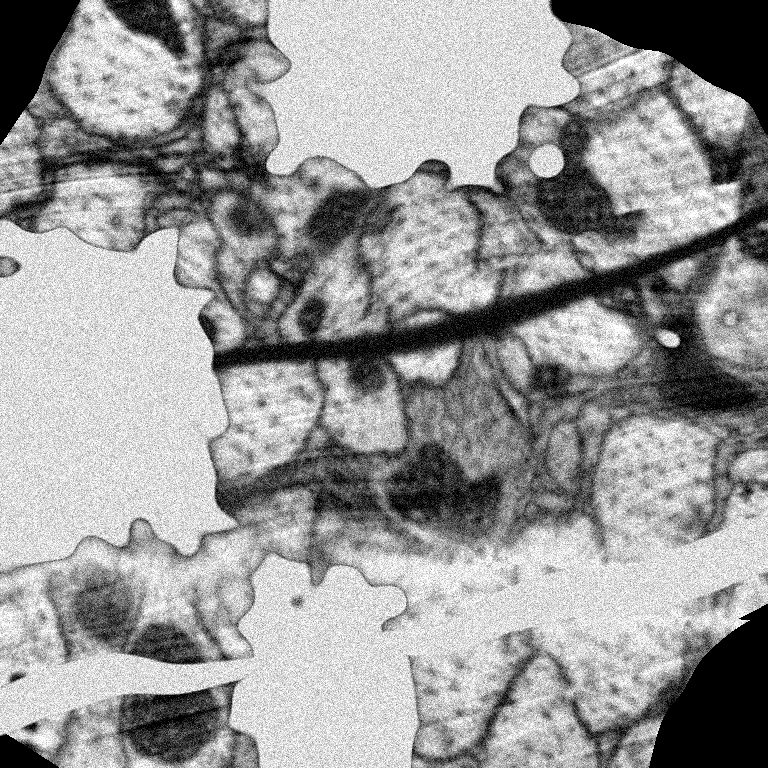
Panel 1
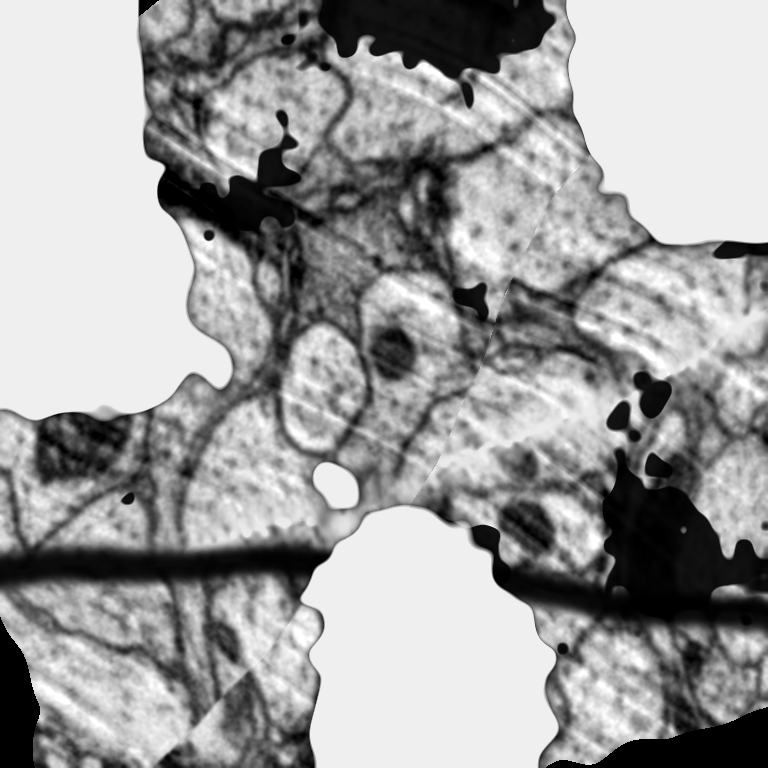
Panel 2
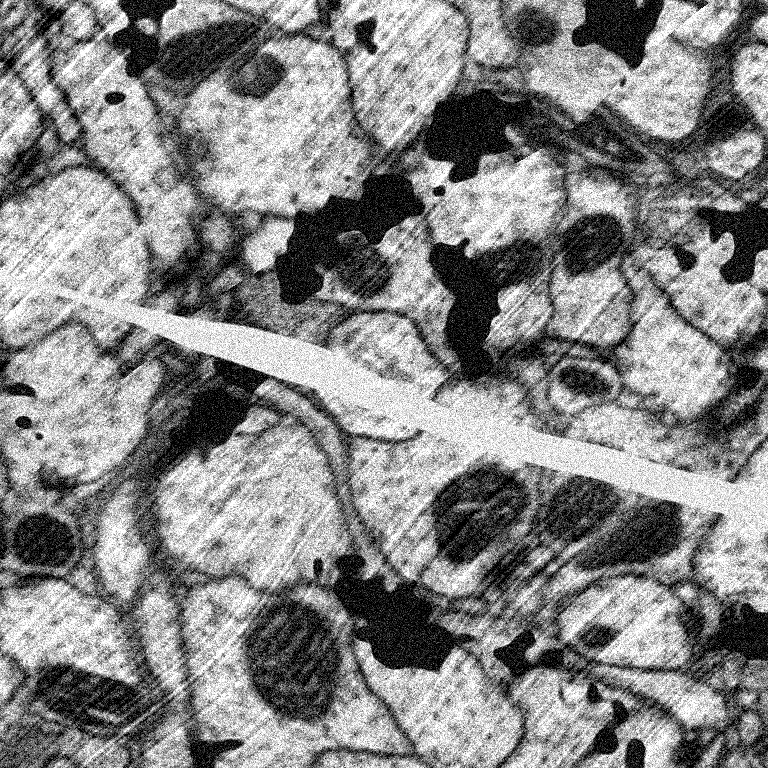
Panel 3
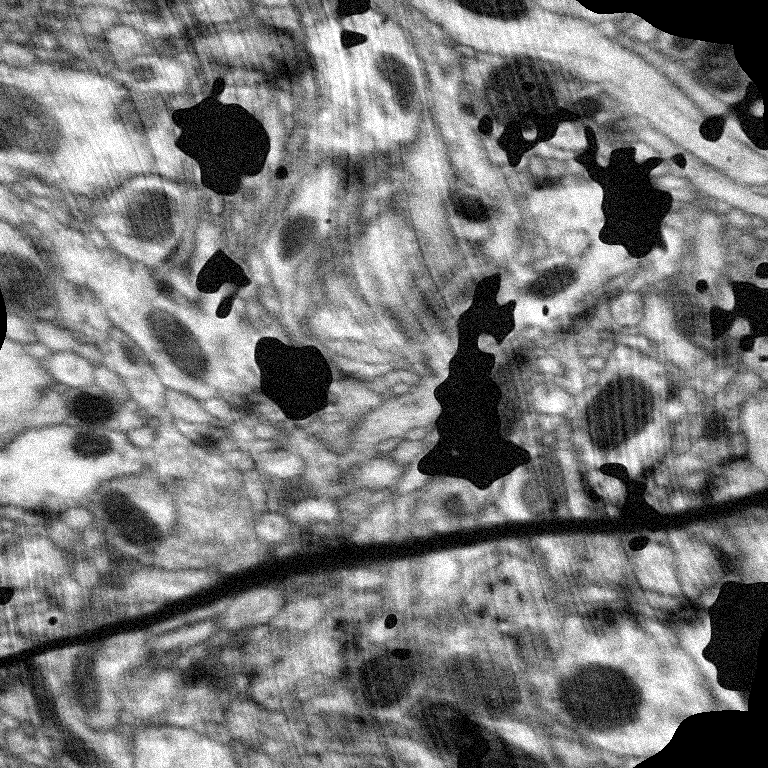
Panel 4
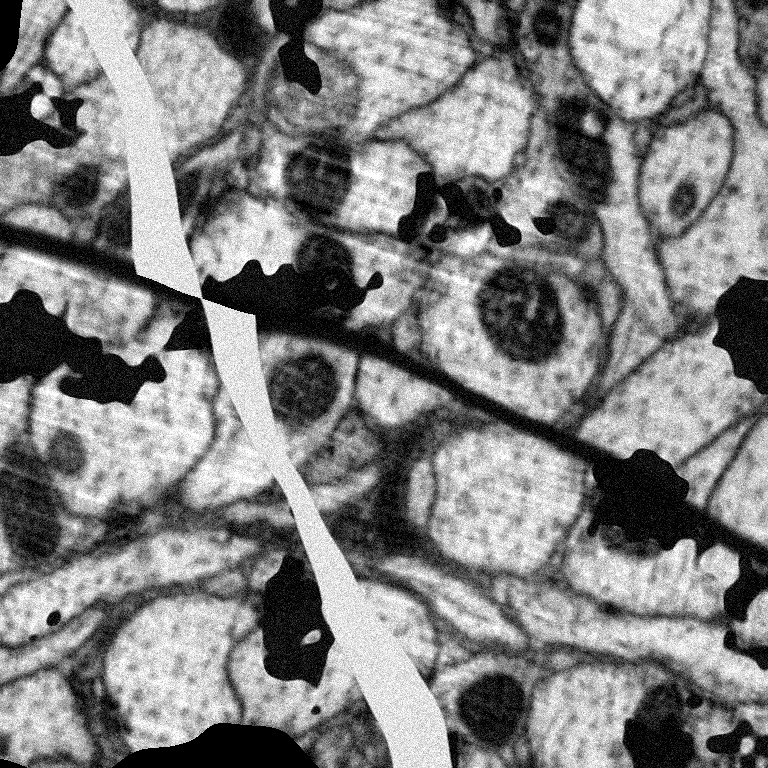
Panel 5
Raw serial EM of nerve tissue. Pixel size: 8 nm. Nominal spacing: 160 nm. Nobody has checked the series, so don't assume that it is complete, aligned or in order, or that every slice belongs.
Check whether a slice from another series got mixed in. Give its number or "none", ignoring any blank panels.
4

